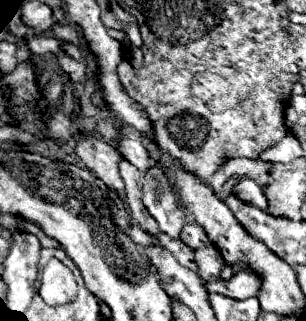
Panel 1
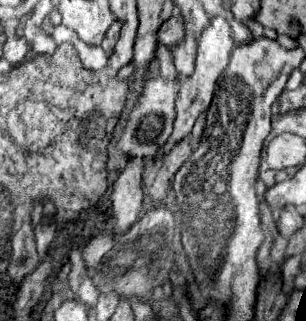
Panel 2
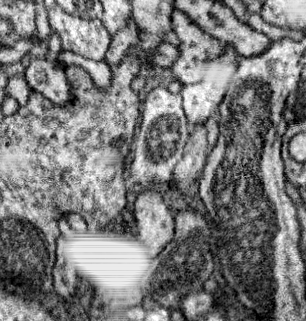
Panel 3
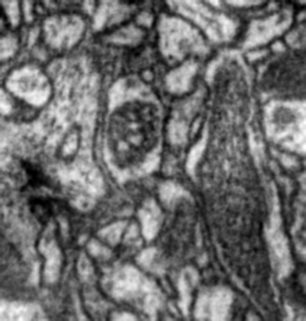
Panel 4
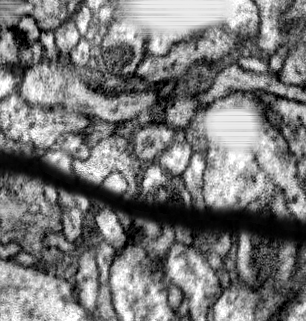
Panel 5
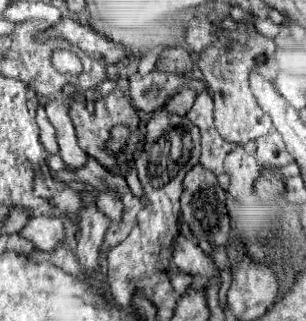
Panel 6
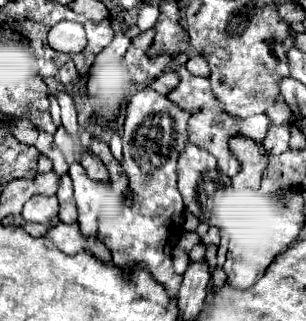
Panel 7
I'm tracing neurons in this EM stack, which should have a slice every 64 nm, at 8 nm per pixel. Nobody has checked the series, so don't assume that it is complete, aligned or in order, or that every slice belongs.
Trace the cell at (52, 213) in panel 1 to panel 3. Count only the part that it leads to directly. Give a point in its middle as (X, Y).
(259, 237)

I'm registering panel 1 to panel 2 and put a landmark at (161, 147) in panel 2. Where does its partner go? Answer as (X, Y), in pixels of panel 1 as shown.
(135, 184)

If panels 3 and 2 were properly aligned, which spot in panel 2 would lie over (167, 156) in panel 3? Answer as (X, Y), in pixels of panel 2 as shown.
(147, 149)

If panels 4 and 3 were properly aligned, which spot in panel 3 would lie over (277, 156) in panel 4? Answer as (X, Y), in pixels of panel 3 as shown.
(293, 183)

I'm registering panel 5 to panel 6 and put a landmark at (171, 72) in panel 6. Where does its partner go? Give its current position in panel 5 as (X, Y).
(167, 124)

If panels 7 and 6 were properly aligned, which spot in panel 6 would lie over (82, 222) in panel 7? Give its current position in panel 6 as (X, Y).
(81, 242)

